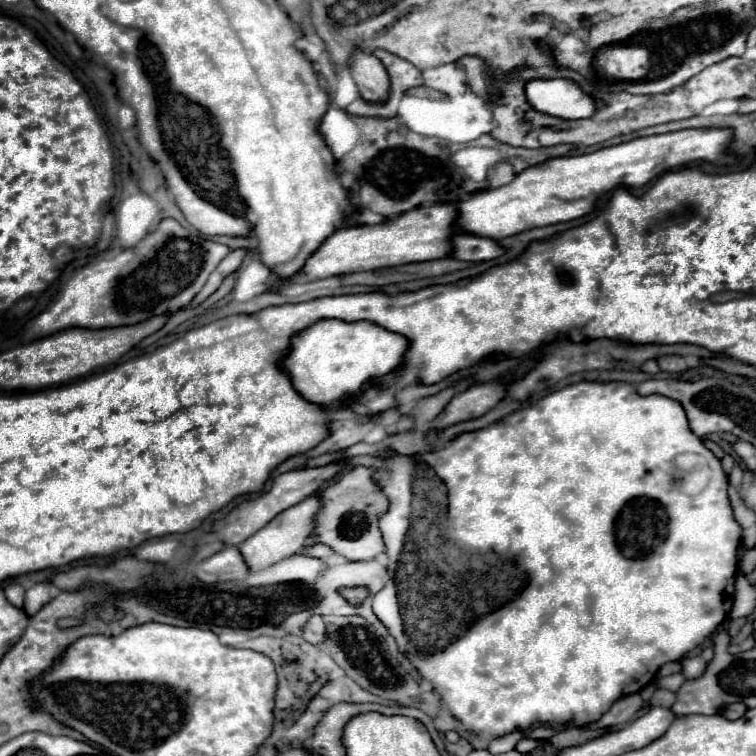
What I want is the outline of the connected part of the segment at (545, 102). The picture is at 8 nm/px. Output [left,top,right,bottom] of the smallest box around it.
[525,79,597,119]

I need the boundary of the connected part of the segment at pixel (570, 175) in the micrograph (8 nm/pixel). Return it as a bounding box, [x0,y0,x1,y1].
[457,129,735,239]

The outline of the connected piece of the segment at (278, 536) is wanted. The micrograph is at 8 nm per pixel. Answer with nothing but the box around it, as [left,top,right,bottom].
[241,493,317,571]

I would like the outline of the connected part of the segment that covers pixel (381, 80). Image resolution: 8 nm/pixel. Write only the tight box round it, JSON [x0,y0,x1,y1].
[349,51,389,103]

